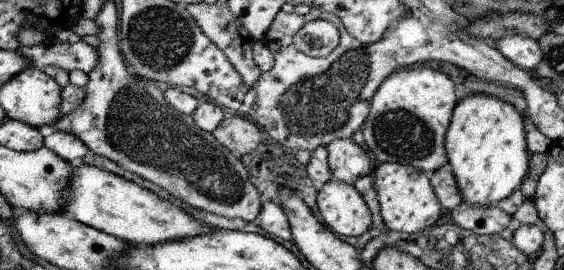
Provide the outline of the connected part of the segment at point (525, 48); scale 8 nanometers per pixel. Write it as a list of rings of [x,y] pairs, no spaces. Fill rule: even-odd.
[[[523,34],[506,36],[492,45],[514,65],[530,73],[534,72],[543,58],[543,51],[538,40]]]

